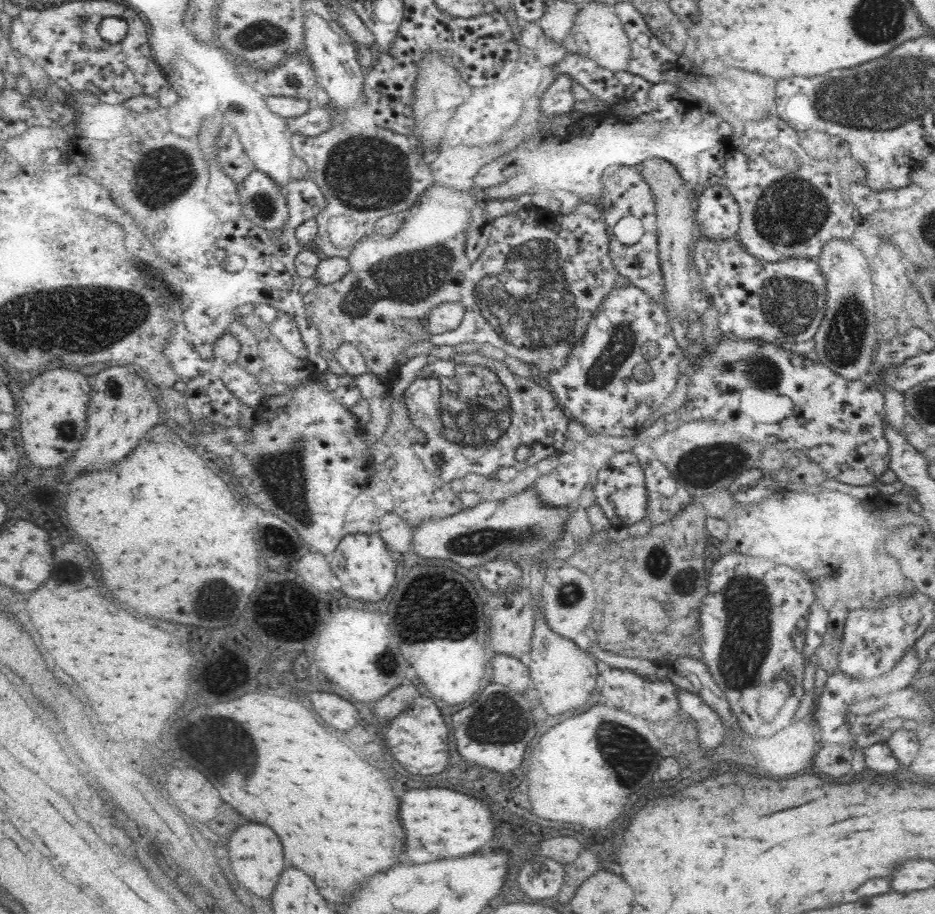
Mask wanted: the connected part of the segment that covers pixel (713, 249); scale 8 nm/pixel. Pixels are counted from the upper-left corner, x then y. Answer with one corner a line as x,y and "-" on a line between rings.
696,234
690,257
694,258
692,265
702,308
719,334
740,340
769,342
800,355
813,355
815,334
824,320
828,298
827,280
814,261
790,257
780,262
768,262
748,254
745,246
734,236
714,240
705,238
703,234

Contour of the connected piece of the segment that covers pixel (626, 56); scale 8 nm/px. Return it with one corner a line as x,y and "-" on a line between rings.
602,2
584,3
575,12
573,28
564,41
564,45
572,54
583,55
585,58
604,64
611,72
630,72
633,61
632,47
634,42
626,33
624,23
615,13
614,8

